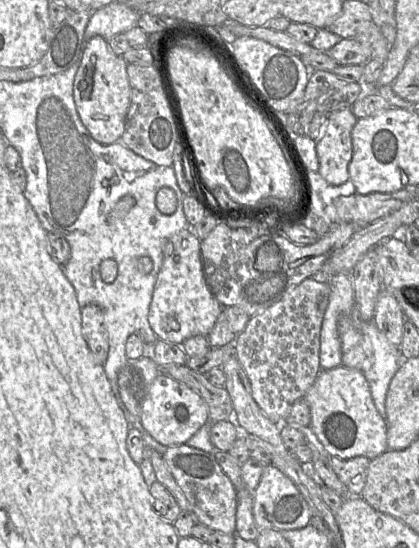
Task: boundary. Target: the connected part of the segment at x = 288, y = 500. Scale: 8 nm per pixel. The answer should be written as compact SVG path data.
M264 465L260 482L253 492L253 516L260 530L301 529L310 524L311 511L293 481L273 465Z

